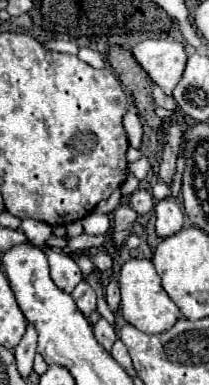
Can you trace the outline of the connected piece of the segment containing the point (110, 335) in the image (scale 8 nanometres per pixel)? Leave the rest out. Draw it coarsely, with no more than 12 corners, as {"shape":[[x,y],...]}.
{"shape":[[103,317],[95,323],[95,339],[111,351],[115,327]]}

